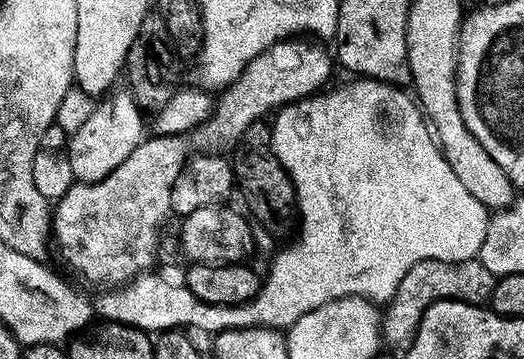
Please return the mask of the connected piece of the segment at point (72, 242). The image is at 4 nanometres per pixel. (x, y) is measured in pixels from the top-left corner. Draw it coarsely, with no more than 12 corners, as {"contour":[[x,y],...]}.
{"contour":[[282,39],[187,135],[150,135],[51,212],[70,270],[124,286],[155,264],[171,186],[201,154],[330,83],[334,57]]}

